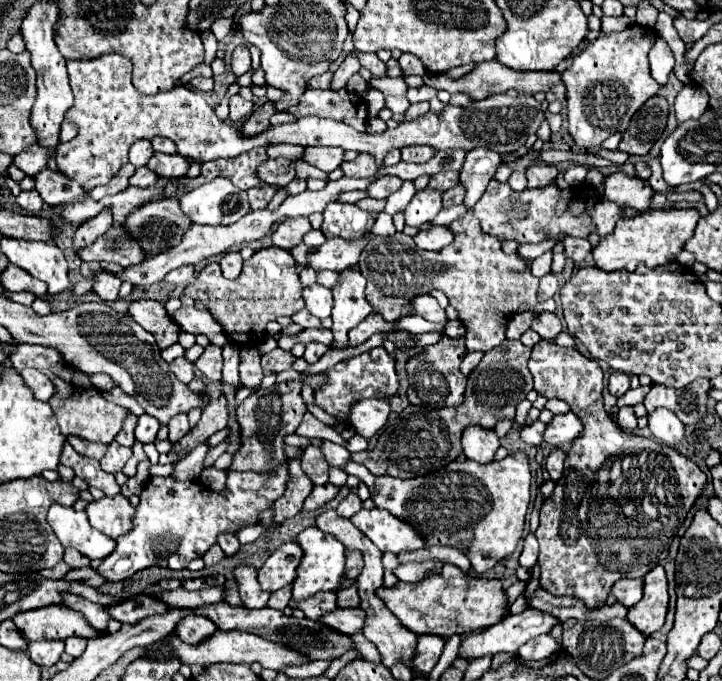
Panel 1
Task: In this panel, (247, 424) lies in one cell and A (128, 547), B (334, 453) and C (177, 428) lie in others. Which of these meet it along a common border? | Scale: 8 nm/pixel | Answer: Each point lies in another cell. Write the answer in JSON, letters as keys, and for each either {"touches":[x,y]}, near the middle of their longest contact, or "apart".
{"A":{"touches":[258,471]},"B":"apart","C":"apart"}

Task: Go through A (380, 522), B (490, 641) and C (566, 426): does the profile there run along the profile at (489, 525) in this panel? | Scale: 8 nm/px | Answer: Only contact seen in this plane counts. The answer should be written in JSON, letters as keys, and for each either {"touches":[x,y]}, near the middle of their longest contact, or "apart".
{"A":{"touches":[405,521]},"B":"apart","C":"apart"}

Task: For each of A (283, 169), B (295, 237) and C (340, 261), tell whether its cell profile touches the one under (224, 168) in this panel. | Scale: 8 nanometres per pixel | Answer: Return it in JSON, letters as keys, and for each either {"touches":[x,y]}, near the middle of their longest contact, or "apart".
{"A":{"touches":[256,171]},"B":"apart","C":"apart"}

